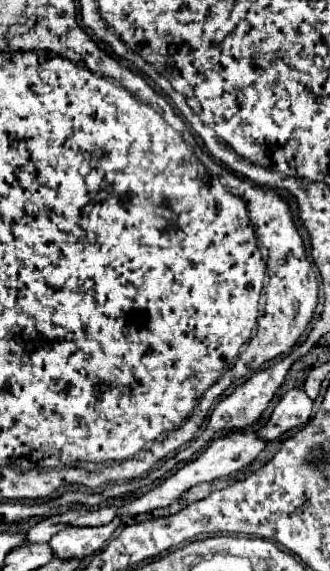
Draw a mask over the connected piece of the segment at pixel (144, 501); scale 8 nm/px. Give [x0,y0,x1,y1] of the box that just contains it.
[118,431,264,517]

